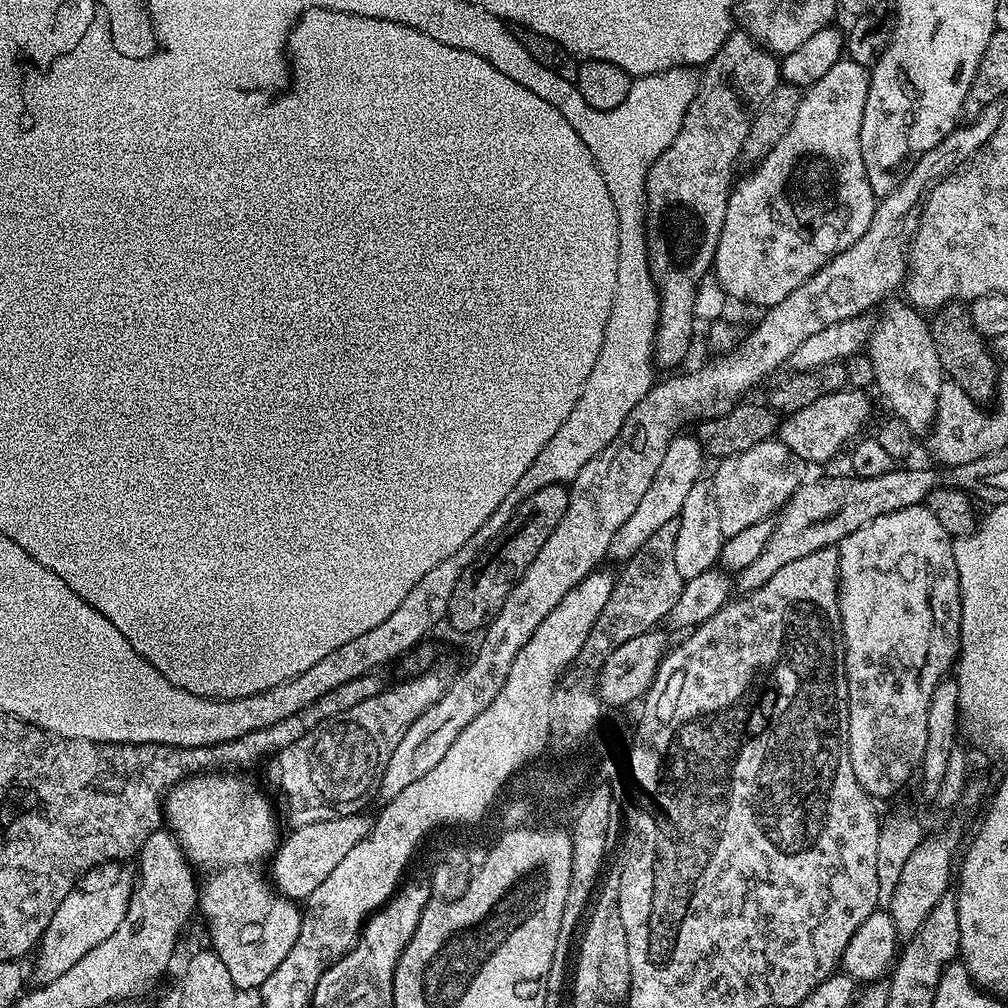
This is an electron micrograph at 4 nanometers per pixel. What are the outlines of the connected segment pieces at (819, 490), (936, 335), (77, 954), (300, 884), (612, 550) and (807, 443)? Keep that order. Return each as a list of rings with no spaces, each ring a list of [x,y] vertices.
[[[894,466],[886,474],[878,474],[878,478],[857,478],[845,474],[828,476],[825,480],[809,479],[801,484],[775,517],[770,540],[762,554],[754,559],[754,562],[760,560],[761,582],[746,576],[746,570],[750,570],[750,566],[746,566],[735,577],[735,591],[747,594],[758,590],[758,586],[770,582],[782,566],[790,566],[790,562],[798,562],[798,558],[806,558],[806,554],[814,554],[814,550],[839,545],[840,541],[854,534],[854,530],[866,526],[866,522],[894,514],[894,510],[923,505],[938,486],[936,472],[932,468],[904,467],[908,466]]]
[[[953,302],[944,305],[933,316],[936,317],[931,317],[930,320],[932,341],[938,350],[943,375],[951,383],[962,386],[962,390],[966,390],[974,403],[991,405],[998,396],[998,363],[992,358],[990,348],[988,353],[988,348],[984,345],[987,344],[985,337],[972,325],[969,309],[963,303]]]
[[[108,861],[92,868],[77,888],[62,900],[41,936],[38,960],[34,966],[36,982],[45,984],[61,977],[86,954],[110,938],[126,916],[129,898],[132,897],[133,871],[119,861]]]
[[[364,814],[348,817],[331,818],[330,821],[314,822],[313,825],[302,825],[292,830],[288,837],[279,841],[278,847],[270,857],[270,880],[281,896],[293,901],[304,902],[326,878],[330,878],[330,870],[358,846],[368,836],[373,821],[367,820]]]
[[[678,434],[668,443],[666,454],[662,456],[662,461],[658,465],[653,481],[650,482],[649,489],[642,494],[638,510],[618,528],[611,538],[607,555],[610,560],[626,562],[663,523],[679,517],[682,504],[684,504],[690,489],[703,475],[702,468],[704,460],[706,461],[706,454],[695,435],[684,435]]]
[[[841,390],[826,394],[804,409],[785,415],[779,421],[778,439],[790,446],[790,450],[798,454],[805,465],[824,464],[839,454],[844,443],[847,445],[861,435],[860,427],[863,426],[864,415],[868,412],[867,395],[869,393],[864,390]]]

